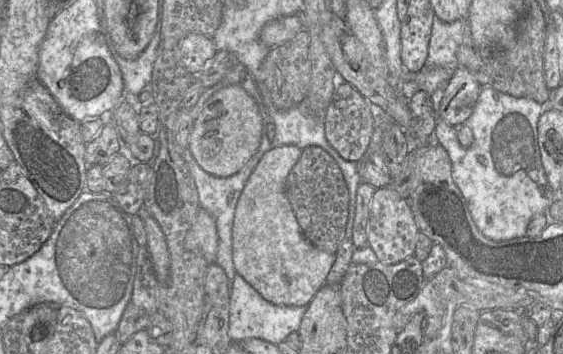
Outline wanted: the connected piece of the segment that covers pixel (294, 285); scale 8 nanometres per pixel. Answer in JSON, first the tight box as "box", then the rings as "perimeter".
{"box":[232,145,335,306],"perimeter":[[[295,145],[272,147],[260,159],[239,197],[232,228],[233,263],[240,274],[265,300],[275,305],[307,306],[326,283],[335,254],[315,247],[303,234],[285,193],[285,183],[302,150]]]}

